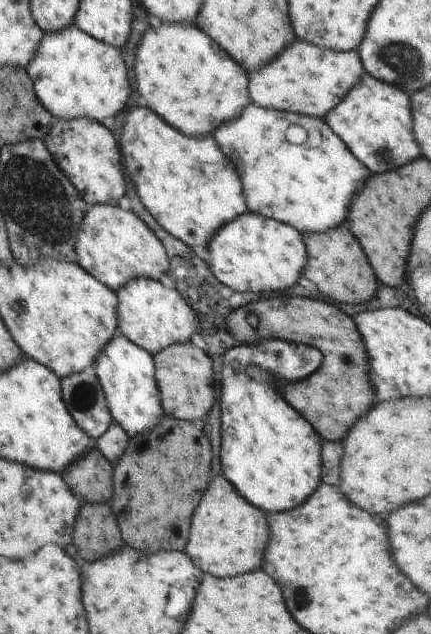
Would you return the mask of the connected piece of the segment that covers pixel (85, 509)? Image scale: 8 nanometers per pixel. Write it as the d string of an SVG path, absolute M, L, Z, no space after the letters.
M81 500L80 514L77 516L74 526L72 543L77 548L79 563L91 563L103 559L125 545L110 504L89 504Z

